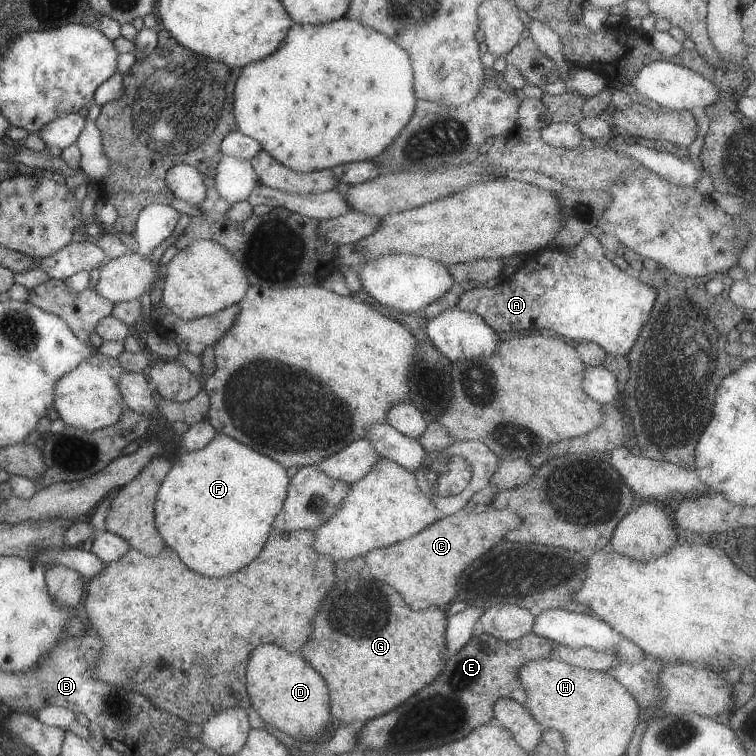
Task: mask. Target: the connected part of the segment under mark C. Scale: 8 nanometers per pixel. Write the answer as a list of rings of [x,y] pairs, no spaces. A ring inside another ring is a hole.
[[[461,508],[453,514],[437,519],[433,526],[425,527],[421,532],[406,538],[403,542],[370,550],[363,556],[365,572],[378,581],[391,586],[393,590],[397,590],[411,610],[424,611],[430,606],[445,609],[449,600],[453,600],[457,594],[457,578],[462,570],[465,570],[466,566],[469,566],[484,552],[503,542],[504,534],[515,530],[521,521],[518,514],[510,509],[489,508],[475,514],[465,513]]]

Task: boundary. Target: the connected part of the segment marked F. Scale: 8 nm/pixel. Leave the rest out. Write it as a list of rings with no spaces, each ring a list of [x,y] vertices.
[[[221,433],[200,449],[181,451],[171,463],[154,500],[154,523],[165,544],[177,552],[189,570],[209,578],[219,578],[247,566],[265,544],[271,523],[285,500],[290,481],[286,468],[271,457],[263,456]]]

